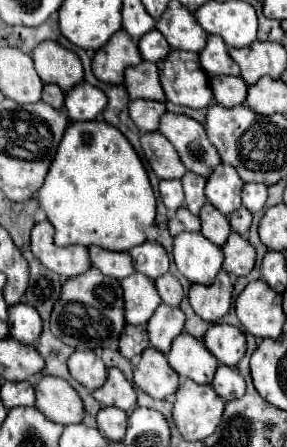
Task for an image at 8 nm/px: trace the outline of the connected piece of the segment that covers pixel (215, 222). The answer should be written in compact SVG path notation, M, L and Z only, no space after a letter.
M206 203L200 211L200 219L202 219L202 235L212 243L216 243L218 247L222 247L232 231L228 225L228 217L222 215L214 205Z

